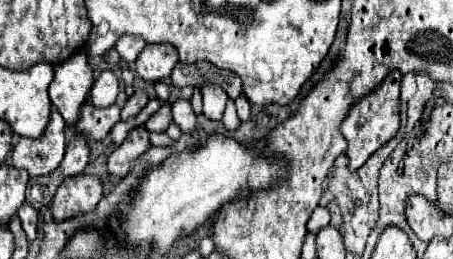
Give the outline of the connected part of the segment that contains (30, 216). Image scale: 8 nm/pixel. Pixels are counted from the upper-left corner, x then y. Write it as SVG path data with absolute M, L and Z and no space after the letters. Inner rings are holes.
M22 204L20 210L18 210L18 218L22 222L22 228L24 228L28 240L34 242L36 232L38 232L38 212L30 204Z

